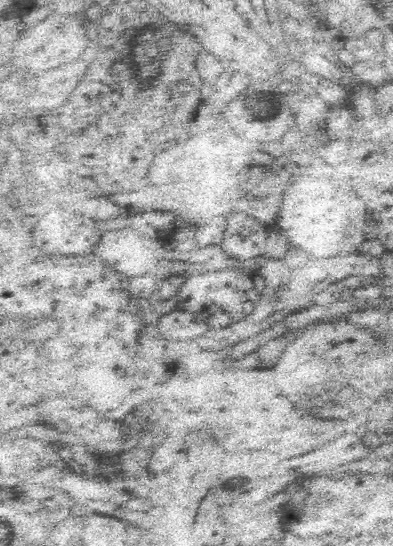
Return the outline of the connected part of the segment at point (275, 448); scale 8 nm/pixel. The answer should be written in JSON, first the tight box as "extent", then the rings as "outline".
{"extent":[149,363,349,478],"outline":[[[227,363],[202,374],[188,373],[182,369],[171,370],[160,381],[157,403],[152,409],[153,444],[149,466],[153,478],[169,468],[175,443],[181,434],[191,432],[189,428],[197,428],[197,424],[205,424],[205,428],[213,432],[211,435],[221,440],[221,448],[225,448],[225,452],[261,450],[282,459],[307,455],[348,434],[349,423],[340,418],[326,421],[287,402],[285,396],[277,392],[273,382],[265,378],[263,370],[267,369],[253,370],[253,367],[249,367],[249,370],[223,370],[223,366],[227,366]]]}

